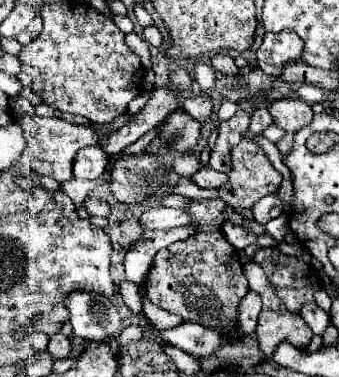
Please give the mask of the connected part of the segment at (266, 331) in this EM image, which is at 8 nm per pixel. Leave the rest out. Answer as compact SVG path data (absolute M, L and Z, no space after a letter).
M254 261L246 263L244 265L244 273L248 277L248 283L250 283L250 289L252 291L258 291L260 297L262 297L262 313L260 313L260 319L258 319L258 327L256 327L256 335L258 335L258 343L260 343L260 351L264 353L266 359L272 357L272 353L276 351L276 347L280 347L280 343L292 343L296 345L296 349L306 349L312 341L312 331L310 327L304 323L304 319L300 315L294 315L294 313L288 313L282 305L282 301L276 297L274 289L270 287L264 271L260 265L256 265Z

